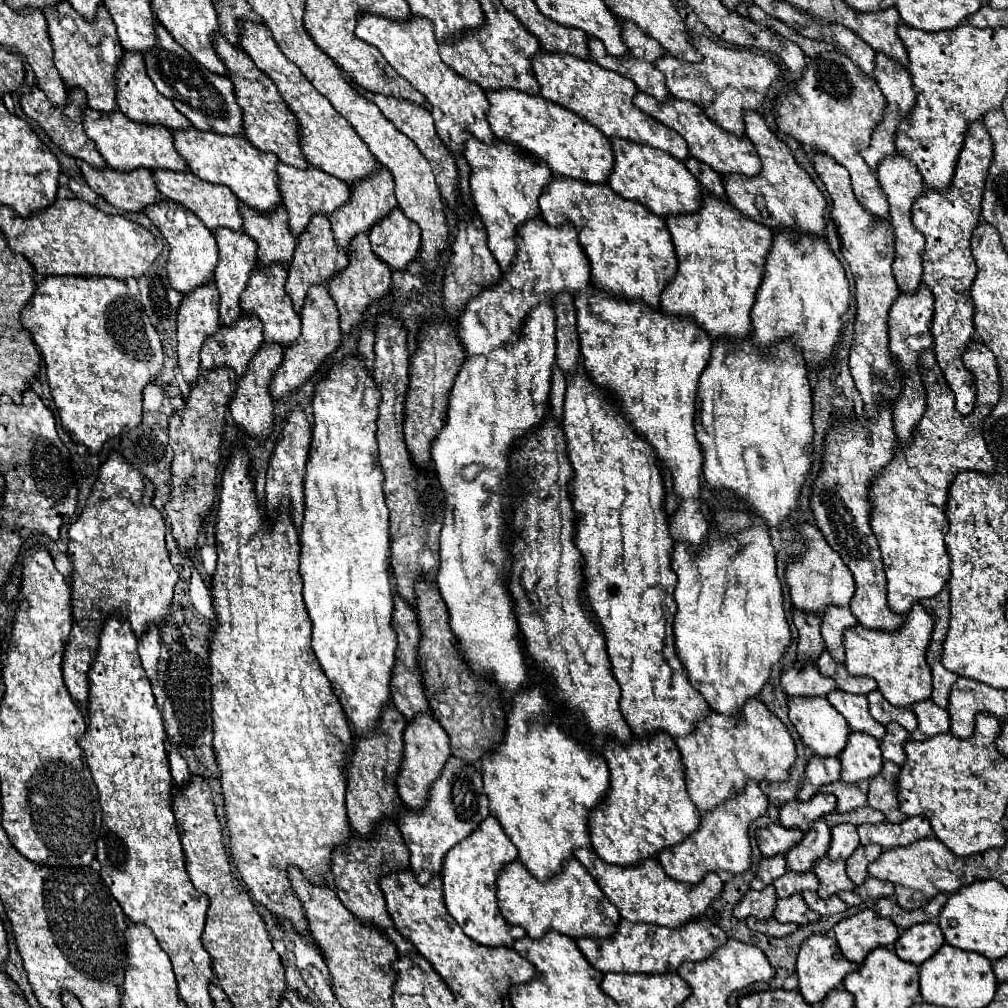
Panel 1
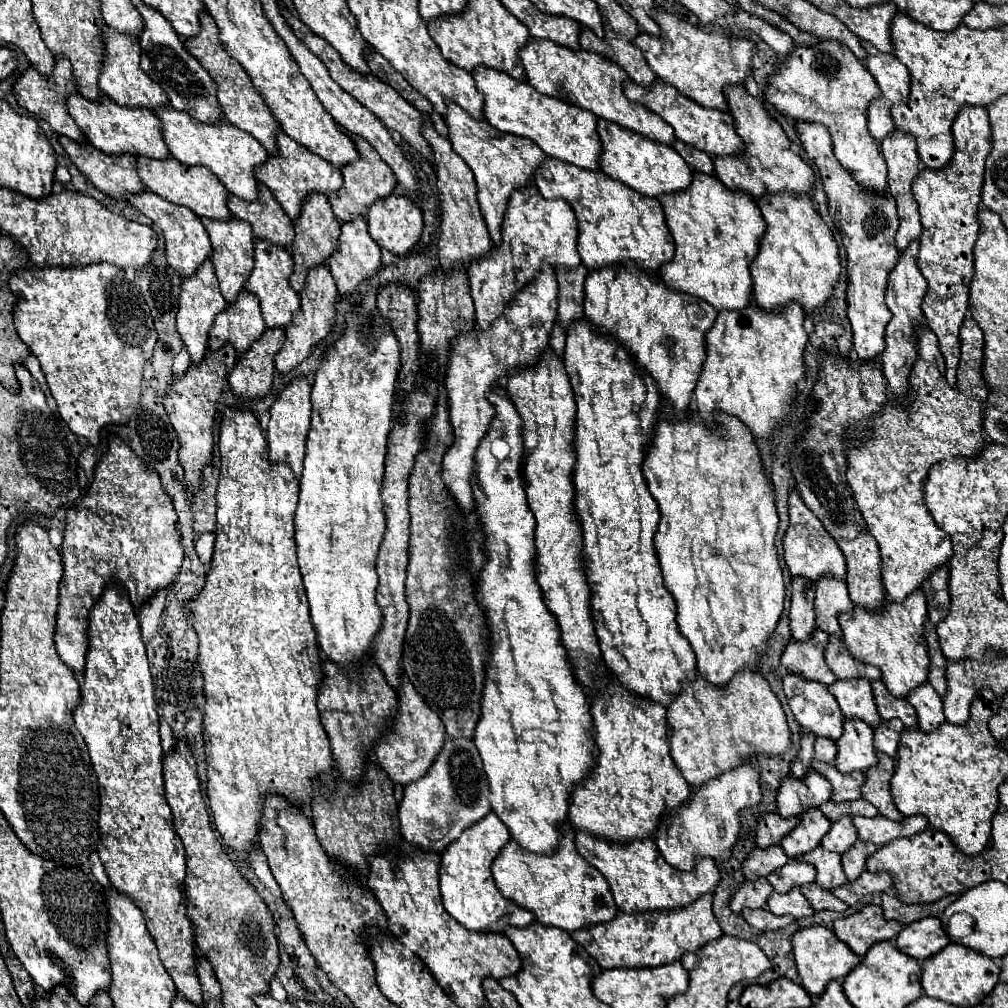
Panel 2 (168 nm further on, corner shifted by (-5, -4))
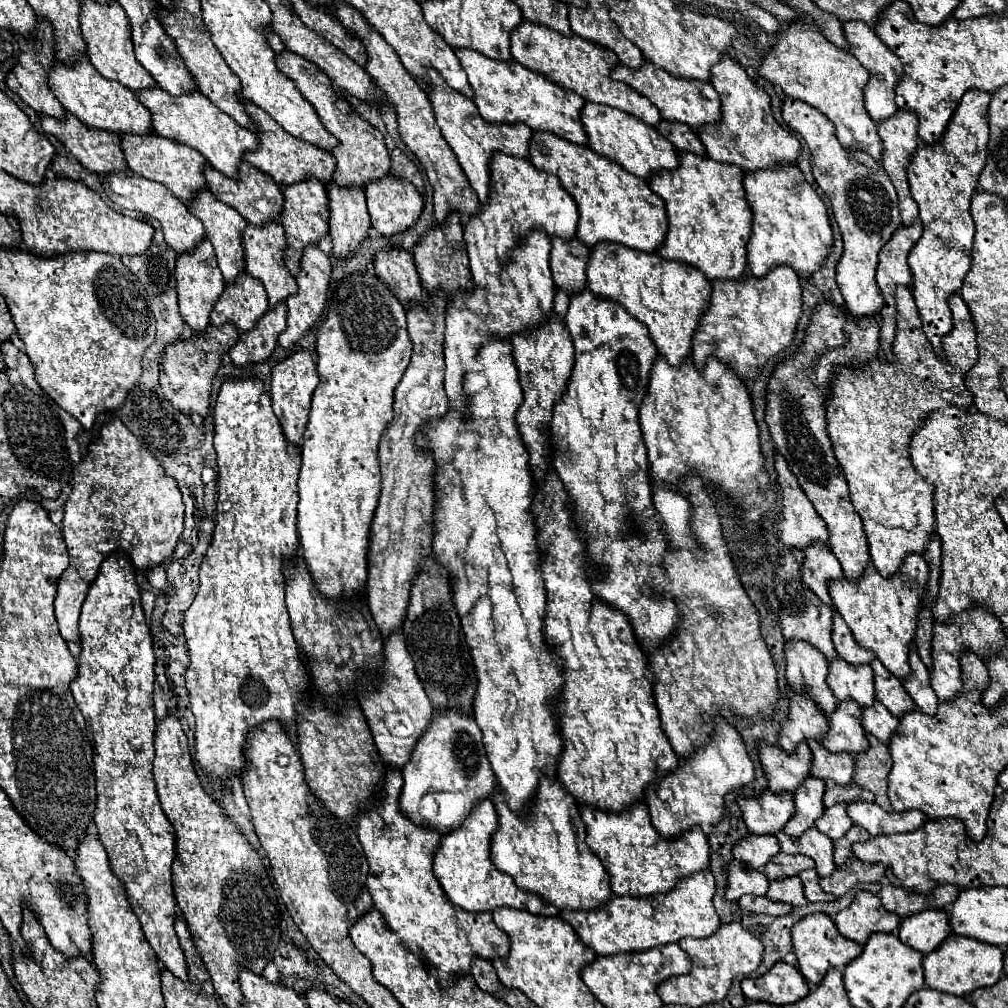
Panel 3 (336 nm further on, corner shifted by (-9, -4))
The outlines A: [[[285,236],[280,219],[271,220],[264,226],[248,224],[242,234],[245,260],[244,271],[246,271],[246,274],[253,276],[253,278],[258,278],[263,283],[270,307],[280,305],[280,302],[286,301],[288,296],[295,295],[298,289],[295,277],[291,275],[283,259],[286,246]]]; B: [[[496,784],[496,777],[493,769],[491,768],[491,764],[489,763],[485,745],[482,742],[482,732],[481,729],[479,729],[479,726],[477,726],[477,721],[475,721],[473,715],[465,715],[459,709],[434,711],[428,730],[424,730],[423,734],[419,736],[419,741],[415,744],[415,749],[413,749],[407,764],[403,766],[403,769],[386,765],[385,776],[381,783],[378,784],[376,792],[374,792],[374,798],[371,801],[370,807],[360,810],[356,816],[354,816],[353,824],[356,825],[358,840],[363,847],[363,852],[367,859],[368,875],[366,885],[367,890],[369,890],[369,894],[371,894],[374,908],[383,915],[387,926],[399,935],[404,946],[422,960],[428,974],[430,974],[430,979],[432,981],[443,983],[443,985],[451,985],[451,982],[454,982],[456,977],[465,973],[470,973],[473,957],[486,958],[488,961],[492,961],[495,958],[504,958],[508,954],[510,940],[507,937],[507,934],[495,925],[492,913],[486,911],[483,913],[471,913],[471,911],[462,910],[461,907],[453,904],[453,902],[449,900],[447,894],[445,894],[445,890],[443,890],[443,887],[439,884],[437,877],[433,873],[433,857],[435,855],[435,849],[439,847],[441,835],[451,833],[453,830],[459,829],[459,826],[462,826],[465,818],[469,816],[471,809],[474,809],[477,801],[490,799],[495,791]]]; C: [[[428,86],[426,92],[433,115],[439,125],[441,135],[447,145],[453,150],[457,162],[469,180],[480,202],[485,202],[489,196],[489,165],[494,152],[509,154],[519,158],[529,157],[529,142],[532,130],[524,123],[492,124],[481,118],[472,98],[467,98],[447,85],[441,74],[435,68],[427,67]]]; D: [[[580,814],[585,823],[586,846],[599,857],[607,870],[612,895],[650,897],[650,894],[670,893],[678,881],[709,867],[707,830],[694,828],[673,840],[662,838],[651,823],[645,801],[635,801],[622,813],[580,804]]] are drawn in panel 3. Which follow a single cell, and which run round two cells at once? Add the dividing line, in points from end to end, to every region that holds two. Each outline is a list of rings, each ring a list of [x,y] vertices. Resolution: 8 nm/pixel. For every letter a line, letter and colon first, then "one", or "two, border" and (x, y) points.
A: one
B: two, border (402, 769), (402, 789), (398, 799), (399, 810), (410, 821), (441, 834)
C: one
D: one

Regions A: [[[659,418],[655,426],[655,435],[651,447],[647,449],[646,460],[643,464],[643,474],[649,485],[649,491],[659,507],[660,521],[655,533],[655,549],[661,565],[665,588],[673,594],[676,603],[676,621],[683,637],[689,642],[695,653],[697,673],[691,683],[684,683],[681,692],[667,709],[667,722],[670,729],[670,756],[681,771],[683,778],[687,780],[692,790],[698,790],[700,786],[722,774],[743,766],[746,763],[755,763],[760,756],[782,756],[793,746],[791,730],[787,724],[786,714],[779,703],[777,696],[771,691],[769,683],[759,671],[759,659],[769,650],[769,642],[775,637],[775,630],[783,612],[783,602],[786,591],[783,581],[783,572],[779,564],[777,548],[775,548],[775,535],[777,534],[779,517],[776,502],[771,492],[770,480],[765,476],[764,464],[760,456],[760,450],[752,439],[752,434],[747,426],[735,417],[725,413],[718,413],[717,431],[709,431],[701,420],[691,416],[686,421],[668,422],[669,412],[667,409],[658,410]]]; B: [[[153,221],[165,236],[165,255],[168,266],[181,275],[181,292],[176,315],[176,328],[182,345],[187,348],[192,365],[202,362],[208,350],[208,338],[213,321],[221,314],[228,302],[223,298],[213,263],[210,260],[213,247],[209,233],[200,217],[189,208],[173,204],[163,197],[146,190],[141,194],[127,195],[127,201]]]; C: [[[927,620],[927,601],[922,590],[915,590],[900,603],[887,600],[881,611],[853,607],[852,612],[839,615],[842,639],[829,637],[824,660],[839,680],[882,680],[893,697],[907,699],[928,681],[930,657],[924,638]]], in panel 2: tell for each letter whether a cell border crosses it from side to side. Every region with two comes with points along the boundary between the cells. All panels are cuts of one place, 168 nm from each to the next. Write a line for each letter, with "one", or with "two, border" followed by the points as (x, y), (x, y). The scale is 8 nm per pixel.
A: two, border (758, 670), (745, 669), (739, 671), (723, 688), (715, 686), (697, 673)
B: two, border (209, 259), (193, 275), (182, 279)
C: two, border (842, 639), (848, 651), (860, 662), (873, 665), (881, 673), (882, 679)

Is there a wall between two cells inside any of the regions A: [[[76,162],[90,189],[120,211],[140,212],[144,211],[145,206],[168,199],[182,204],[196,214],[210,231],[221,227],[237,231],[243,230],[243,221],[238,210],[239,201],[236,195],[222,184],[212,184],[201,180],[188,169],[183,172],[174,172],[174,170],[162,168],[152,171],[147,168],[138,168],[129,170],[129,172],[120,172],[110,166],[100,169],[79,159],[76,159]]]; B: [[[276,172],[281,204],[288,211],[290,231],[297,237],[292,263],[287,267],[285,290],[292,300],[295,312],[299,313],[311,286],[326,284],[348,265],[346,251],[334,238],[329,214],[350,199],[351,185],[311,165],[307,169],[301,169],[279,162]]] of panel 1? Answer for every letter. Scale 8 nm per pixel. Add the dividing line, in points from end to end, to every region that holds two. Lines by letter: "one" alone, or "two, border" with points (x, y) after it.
A: two, border (151, 171), (155, 187), (163, 198)
B: two, border (328, 215), (318, 211), (296, 236)

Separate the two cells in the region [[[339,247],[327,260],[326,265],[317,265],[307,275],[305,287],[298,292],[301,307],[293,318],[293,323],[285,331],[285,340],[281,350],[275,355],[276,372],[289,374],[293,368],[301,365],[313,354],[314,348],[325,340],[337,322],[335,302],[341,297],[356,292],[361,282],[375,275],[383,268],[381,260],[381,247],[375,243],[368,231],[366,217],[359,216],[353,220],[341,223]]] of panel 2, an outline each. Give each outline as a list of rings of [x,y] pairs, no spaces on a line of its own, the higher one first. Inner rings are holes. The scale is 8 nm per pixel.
[[[359,216],[353,220],[341,223],[341,235],[339,247],[327,260],[328,270],[333,275],[335,285],[341,297],[356,292],[361,282],[375,275],[378,270],[383,268],[381,260],[381,247],[375,243],[368,231],[366,217]]]
[[[327,264],[317,265],[310,270],[305,287],[298,294],[301,299],[300,310],[295,314],[293,323],[284,329],[285,340],[283,347],[275,355],[276,372],[281,374],[289,374],[293,368],[308,360],[313,354],[314,348],[335,330],[335,323],[337,322],[335,302],[340,298],[340,294]]]

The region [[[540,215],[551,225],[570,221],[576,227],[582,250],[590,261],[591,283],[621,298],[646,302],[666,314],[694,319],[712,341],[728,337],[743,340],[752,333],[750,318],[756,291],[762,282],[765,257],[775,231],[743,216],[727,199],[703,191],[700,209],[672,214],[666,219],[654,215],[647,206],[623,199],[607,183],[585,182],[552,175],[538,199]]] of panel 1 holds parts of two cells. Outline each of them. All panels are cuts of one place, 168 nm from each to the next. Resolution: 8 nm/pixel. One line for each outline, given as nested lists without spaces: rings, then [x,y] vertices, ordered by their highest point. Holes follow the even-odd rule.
[[[552,175],[550,183],[544,187],[538,199],[540,215],[551,225],[570,221],[576,227],[582,250],[590,261],[591,283],[600,290],[619,295],[621,298],[646,302],[659,309],[660,294],[666,288],[678,267],[674,245],[665,218],[654,215],[647,206],[623,199],[607,183],[585,182],[562,175]]]
[[[703,191],[700,209],[665,219],[678,267],[660,294],[659,309],[694,319],[712,341],[728,337],[743,340],[752,333],[750,318],[756,291],[762,282],[765,257],[775,231],[743,216],[727,199]]]

